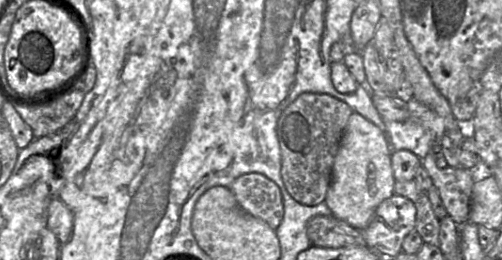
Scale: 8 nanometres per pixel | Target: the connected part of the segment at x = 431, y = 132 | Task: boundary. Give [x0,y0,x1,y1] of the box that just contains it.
[385,99,445,161]

